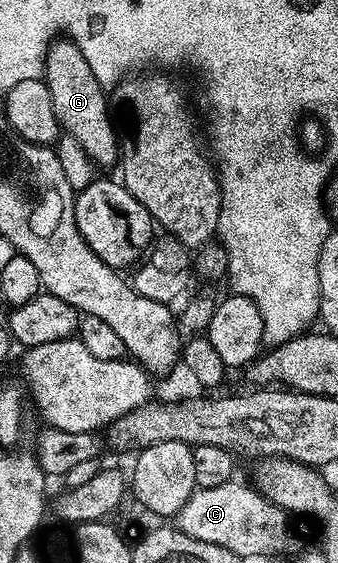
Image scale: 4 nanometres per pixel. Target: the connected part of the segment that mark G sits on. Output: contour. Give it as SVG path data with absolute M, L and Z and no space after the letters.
M68 37L54 38L45 58L43 78L47 93L51 93L51 105L55 105L55 117L62 132L79 141L94 168L116 168L121 145L119 134L113 128L113 119L109 116L109 103L105 100L107 91L99 81L95 81L95 73L91 73L91 65L87 65L87 57L83 57L79 45Z

